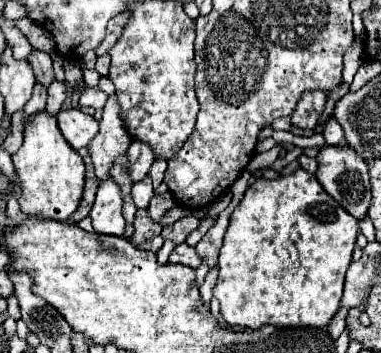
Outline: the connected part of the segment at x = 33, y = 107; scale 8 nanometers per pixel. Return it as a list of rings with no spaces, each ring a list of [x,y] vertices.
[[[36,82],[34,92],[32,92],[32,98],[24,106],[24,124],[28,124],[34,114],[38,114],[38,112],[42,112],[46,108],[46,96],[48,96],[46,88]]]

